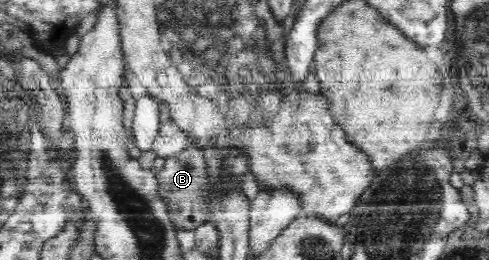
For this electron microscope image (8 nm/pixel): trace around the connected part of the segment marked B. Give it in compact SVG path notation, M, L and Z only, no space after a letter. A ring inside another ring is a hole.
M190 143L184 151L165 158L164 167L155 172L155 176L158 193L166 202L172 226L194 232L204 222L211 221L210 185L202 148Z

